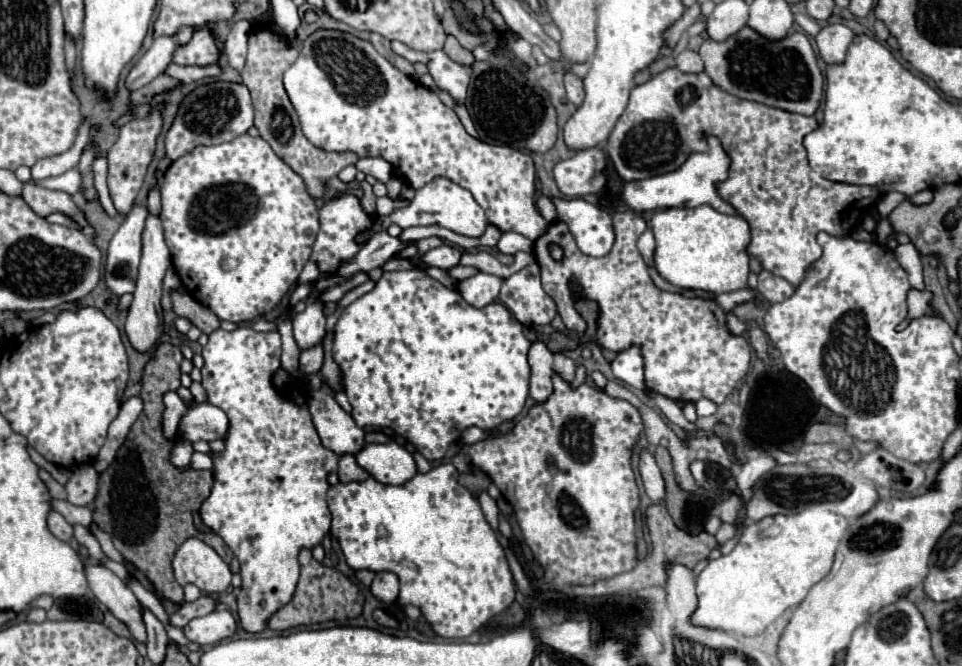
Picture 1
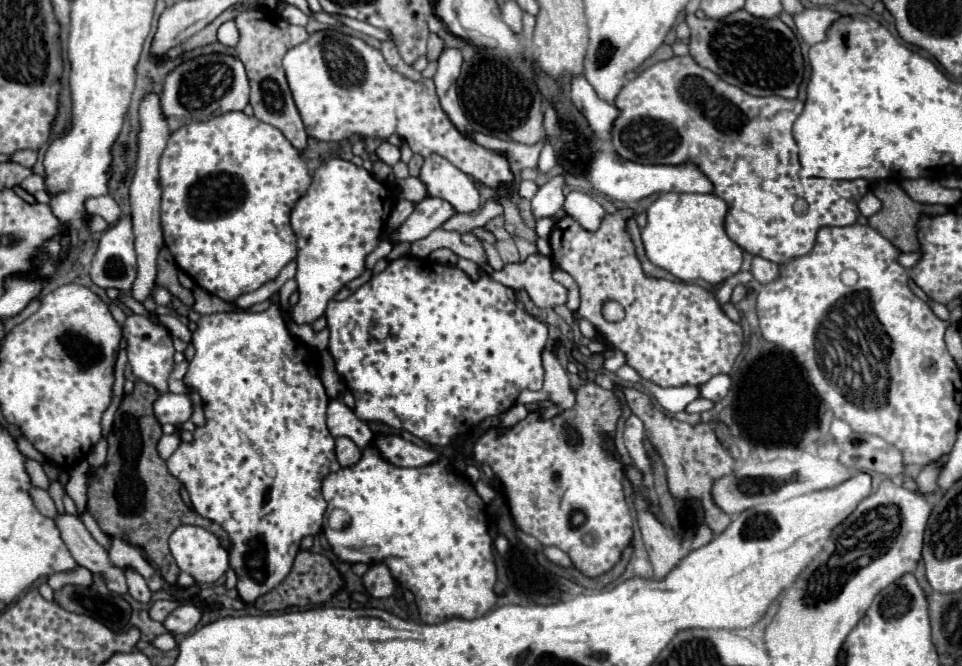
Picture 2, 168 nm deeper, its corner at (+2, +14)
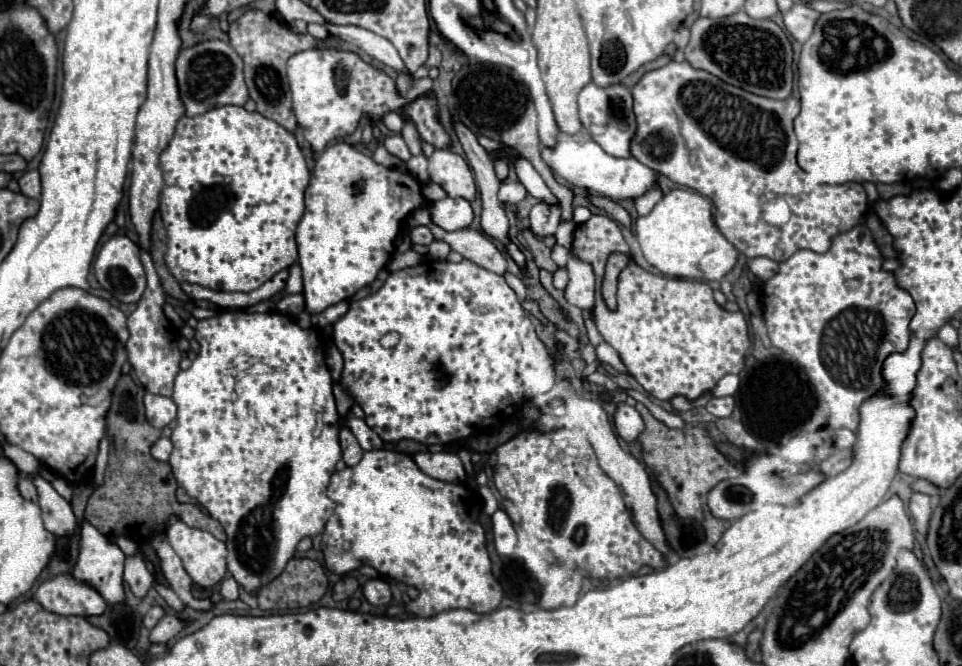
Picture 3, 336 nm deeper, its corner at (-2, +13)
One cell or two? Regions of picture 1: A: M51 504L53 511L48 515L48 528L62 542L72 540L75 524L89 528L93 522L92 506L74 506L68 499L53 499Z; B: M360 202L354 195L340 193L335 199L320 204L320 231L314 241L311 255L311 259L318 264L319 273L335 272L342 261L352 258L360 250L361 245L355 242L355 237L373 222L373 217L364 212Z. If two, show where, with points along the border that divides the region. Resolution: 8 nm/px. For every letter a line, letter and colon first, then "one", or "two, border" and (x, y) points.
A: two, border (53, 511), (57, 511), (72, 527)
B: one

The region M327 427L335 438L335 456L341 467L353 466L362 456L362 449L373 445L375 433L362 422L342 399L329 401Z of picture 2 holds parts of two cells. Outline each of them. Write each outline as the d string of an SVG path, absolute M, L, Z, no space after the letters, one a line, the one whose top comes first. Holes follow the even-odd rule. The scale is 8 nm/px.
M330 399L327 407L327 427L333 438L349 438L361 449L373 445L376 439L368 423L356 417L353 409L346 406L342 399Z
M346 437L335 438L335 456L341 467L353 466L362 456L362 449Z

